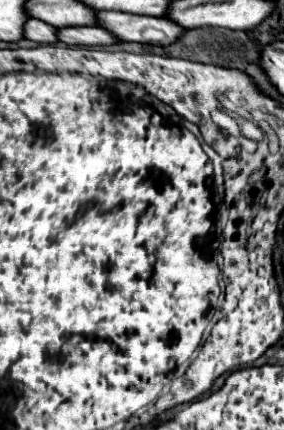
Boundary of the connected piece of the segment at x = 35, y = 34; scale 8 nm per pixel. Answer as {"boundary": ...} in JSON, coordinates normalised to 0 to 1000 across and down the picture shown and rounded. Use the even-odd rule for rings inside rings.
{"boundary":[[[106,42],[106,56],[92,56],[92,88],[141,102],[204,102],[204,65],[155,47]]]}

